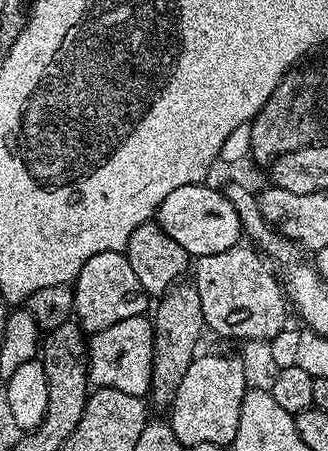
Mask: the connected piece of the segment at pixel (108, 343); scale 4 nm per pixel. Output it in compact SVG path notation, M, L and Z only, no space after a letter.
M147 315L114 322L114 326L106 326L106 330L91 333L88 342L88 379L96 388L117 388L126 394L147 397L155 350L154 324Z

